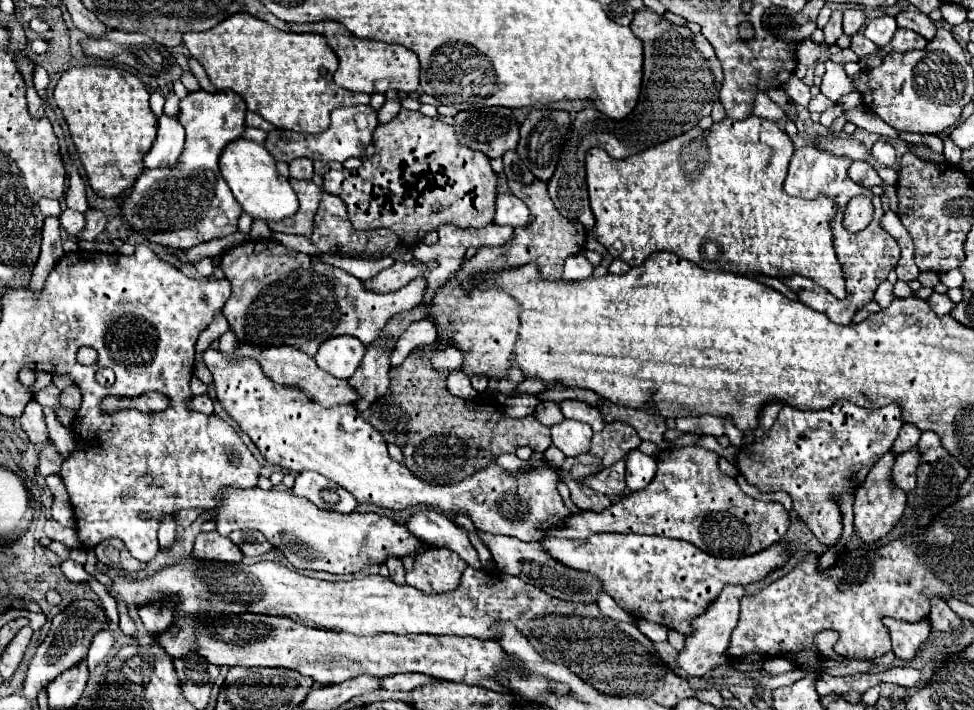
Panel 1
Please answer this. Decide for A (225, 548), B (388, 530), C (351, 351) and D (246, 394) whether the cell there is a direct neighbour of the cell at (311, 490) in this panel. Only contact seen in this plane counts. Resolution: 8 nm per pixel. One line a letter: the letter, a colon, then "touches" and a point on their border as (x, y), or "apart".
A: apart
B: touches (317, 506)
C: apart
D: touches (333, 481)

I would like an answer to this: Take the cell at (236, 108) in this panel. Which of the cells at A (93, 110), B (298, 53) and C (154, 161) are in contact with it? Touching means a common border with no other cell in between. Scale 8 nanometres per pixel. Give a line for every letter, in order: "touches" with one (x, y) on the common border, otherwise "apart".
A: touches (135, 180)
B: touches (236, 93)
C: touches (181, 152)

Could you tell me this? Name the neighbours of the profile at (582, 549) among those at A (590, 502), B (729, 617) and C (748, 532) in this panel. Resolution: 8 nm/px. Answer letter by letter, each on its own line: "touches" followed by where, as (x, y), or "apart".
A: apart
B: touches (710, 603)
C: touches (667, 537)

